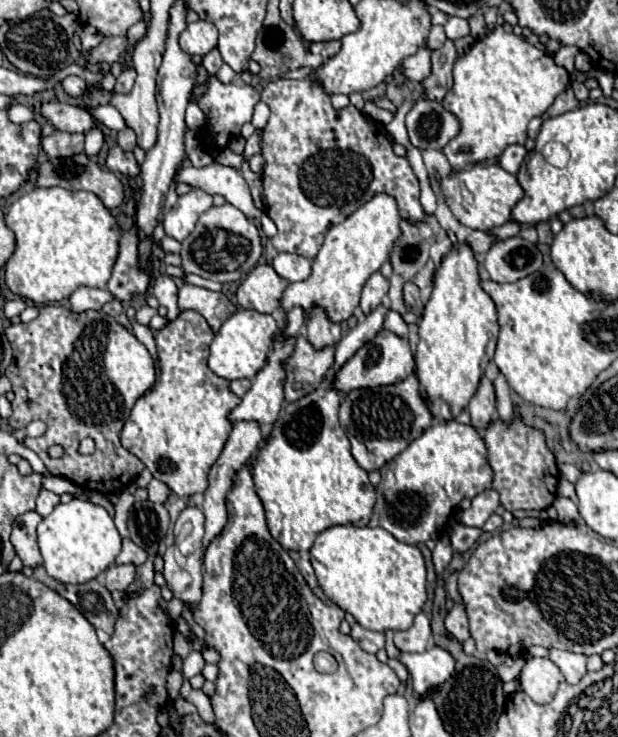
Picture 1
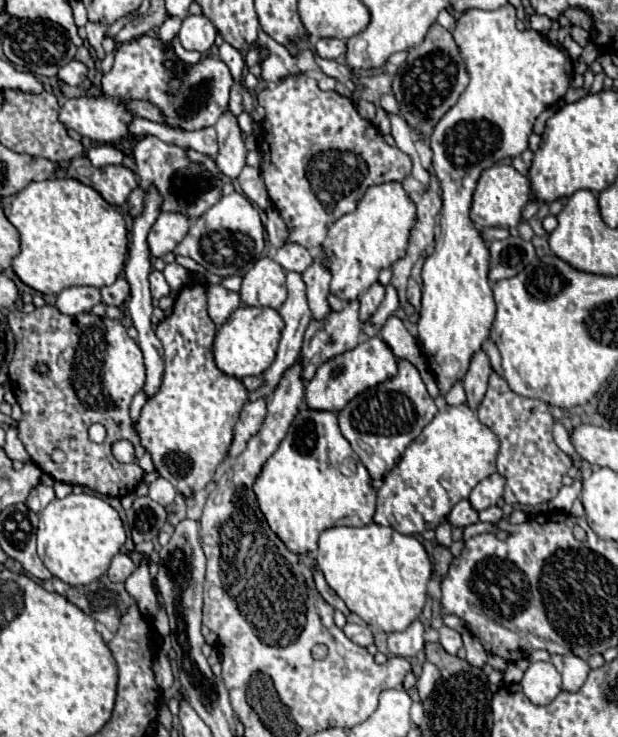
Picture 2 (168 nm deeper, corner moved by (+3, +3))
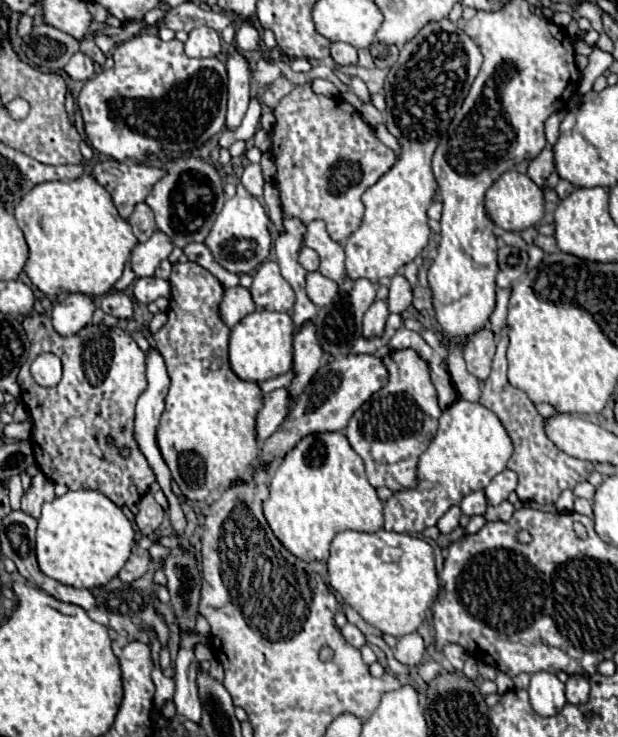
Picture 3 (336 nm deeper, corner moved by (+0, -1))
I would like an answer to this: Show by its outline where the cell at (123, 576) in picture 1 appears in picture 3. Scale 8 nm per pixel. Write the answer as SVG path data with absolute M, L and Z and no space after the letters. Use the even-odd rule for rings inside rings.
M144 536L142 540L138 540L132 548L132 556L130 560L126 562L126 566L120 570L118 578L122 582L134 582L138 578L142 578L148 570L148 562L150 562L150 554L148 554L148 548L150 548L150 540Z

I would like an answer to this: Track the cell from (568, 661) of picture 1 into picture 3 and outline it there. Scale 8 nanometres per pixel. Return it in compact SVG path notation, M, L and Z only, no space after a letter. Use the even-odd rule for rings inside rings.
M570 676L566 682L566 698L570 704L578 706L588 702L588 694L590 694L590 684L584 676Z

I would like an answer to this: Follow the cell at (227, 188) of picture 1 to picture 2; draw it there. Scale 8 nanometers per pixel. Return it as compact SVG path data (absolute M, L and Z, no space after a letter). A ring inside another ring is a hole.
M225 112L219 122L215 124L215 130L219 134L219 152L215 158L215 164L219 168L221 180L237 180L245 166L245 144L241 138L241 130L237 126L237 118Z

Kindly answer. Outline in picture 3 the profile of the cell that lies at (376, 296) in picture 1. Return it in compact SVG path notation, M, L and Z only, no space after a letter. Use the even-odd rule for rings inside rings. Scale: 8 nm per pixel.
M376 300L364 314L364 338L382 336L386 318L388 318L388 304L382 300Z

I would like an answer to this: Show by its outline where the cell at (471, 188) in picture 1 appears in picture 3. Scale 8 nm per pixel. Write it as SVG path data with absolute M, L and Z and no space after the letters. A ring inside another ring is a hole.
M508 170L486 192L486 208L492 222L498 228L510 232L522 232L530 226L536 226L544 218L544 192L528 178L528 174Z

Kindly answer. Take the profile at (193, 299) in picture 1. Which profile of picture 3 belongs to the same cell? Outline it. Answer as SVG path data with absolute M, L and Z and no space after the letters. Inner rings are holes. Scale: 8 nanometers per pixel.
M244 286L226 288L224 300L220 304L220 314L228 328L236 326L244 316L248 316L254 310L256 310L256 304L252 302L252 294L248 288Z

